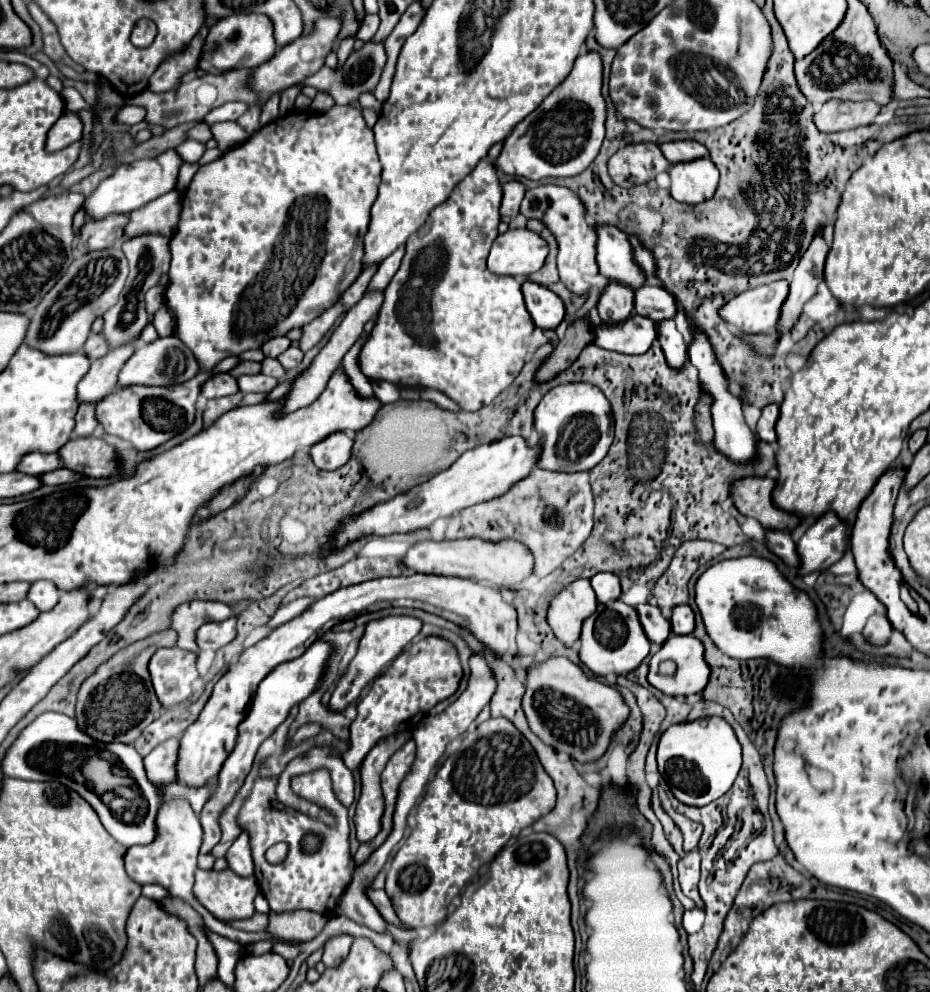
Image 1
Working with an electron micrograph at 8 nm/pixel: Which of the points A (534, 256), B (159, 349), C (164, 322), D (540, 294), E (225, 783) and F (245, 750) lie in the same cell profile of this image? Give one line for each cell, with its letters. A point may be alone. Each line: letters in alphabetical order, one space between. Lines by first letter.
A
B
C
D
E F

